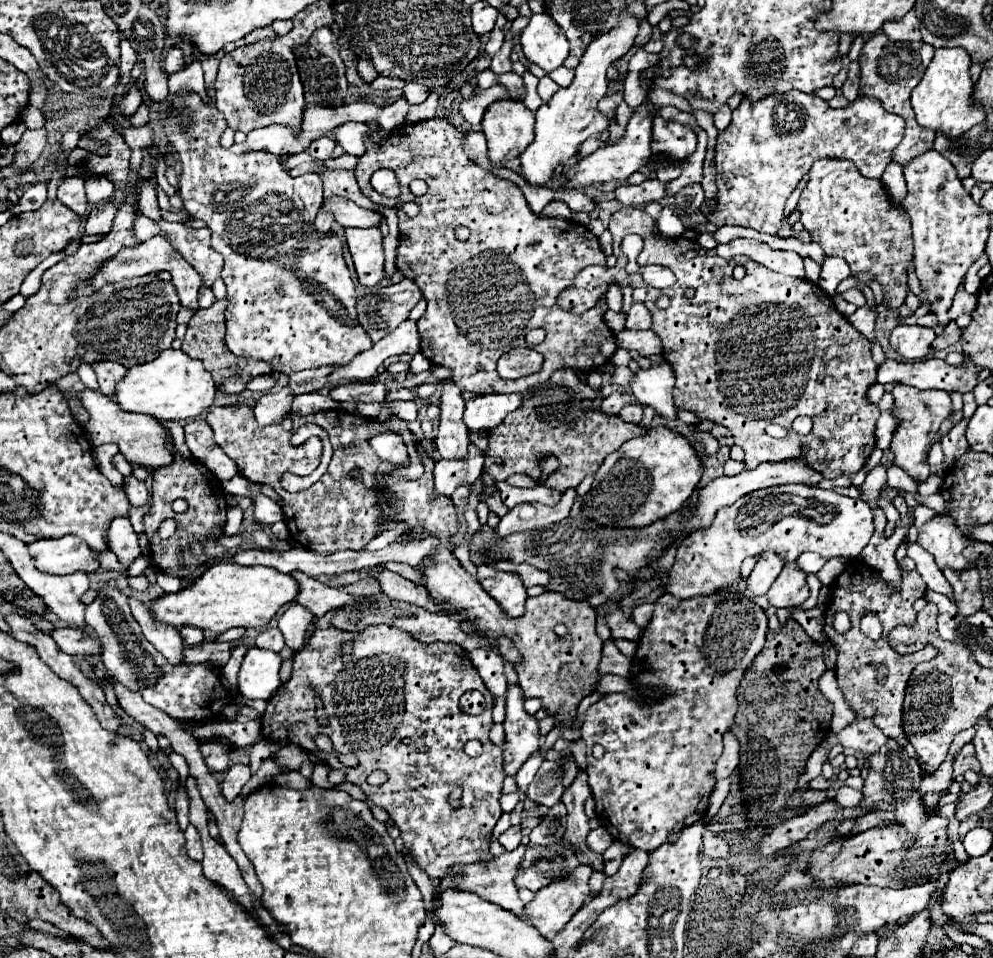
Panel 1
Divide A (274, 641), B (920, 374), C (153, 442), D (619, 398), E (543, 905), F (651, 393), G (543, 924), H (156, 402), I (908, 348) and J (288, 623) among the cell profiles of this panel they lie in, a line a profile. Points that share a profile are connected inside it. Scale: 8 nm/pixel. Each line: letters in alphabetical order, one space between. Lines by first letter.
A
B
C
D
E G
F
H
I
J

